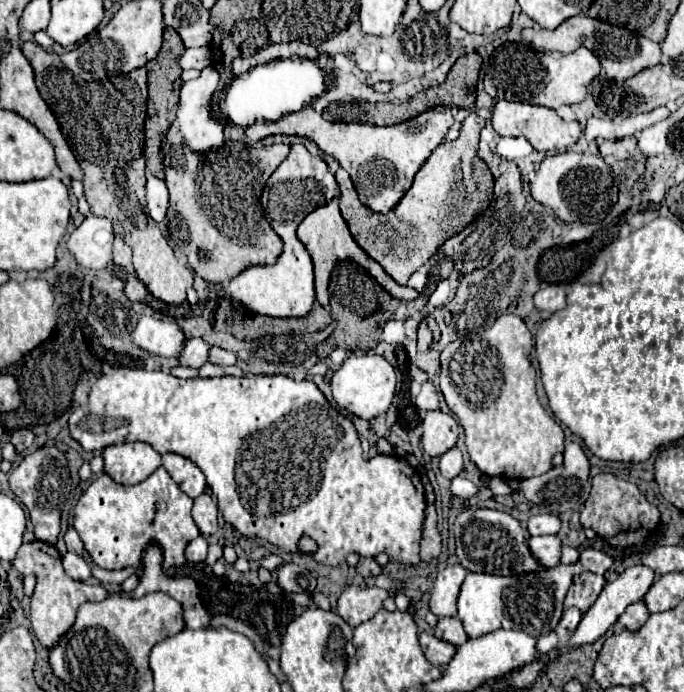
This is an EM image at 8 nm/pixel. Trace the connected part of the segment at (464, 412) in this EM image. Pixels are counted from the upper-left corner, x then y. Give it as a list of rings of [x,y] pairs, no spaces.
[[[500,315],[490,329],[458,337],[440,355],[440,391],[450,411],[464,427],[470,461],[480,469],[480,473],[488,477],[528,479],[542,475],[552,467],[554,453],[564,451],[562,427],[538,403],[534,387],[536,371],[530,363],[530,351],[532,335],[524,321],[516,315]]]

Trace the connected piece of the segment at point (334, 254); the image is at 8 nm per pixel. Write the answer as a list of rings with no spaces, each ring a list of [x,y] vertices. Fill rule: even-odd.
[[[328,203],[324,207],[318,207],[316,211],[312,211],[312,215],[308,215],[300,227],[298,227],[298,239],[304,243],[304,247],[308,249],[310,257],[312,257],[312,263],[314,263],[314,275],[316,275],[316,299],[318,303],[328,309],[328,281],[330,281],[330,273],[332,269],[340,263],[340,261],[354,261],[358,263],[362,269],[366,269],[394,299],[404,299],[404,301],[412,301],[418,297],[418,291],[410,289],[410,287],[402,287],[398,285],[374,259],[370,259],[358,245],[356,241],[352,239],[342,215],[340,215],[340,209],[338,209],[338,203]]]

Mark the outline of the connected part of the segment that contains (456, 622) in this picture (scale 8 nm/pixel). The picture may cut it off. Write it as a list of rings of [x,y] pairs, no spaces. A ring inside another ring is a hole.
[[[440,617],[436,627],[434,627],[434,637],[442,639],[442,641],[448,641],[456,647],[468,641],[468,635],[466,635],[458,617]]]

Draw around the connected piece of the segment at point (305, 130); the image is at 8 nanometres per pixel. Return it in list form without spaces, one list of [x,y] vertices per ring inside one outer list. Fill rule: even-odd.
[[[312,107],[282,117],[274,123],[254,123],[244,127],[250,141],[260,141],[268,135],[298,135],[314,141],[320,151],[332,155],[352,177],[358,197],[376,213],[388,213],[408,191],[414,175],[430,157],[430,153],[444,141],[454,119],[450,107],[434,107],[390,127],[362,125],[362,123],[330,123],[322,119]]]

